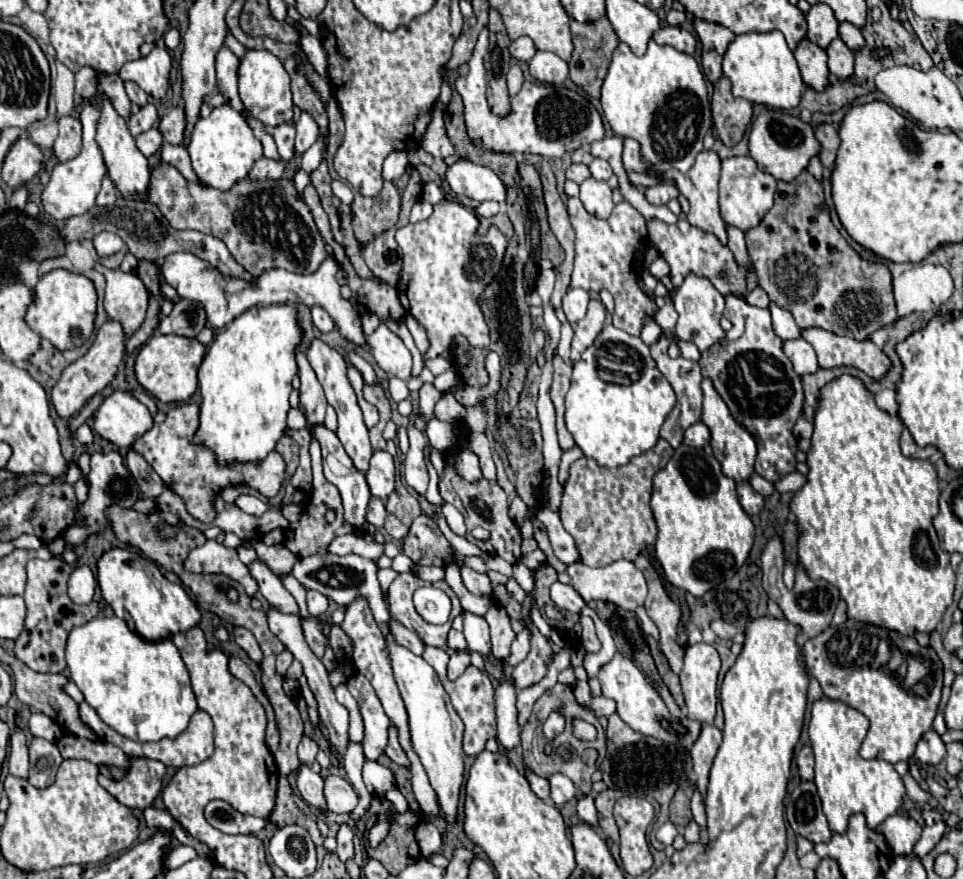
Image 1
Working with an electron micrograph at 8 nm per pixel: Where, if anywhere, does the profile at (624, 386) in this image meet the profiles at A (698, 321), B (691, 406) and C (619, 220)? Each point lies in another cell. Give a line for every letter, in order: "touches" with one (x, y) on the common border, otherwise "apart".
A: apart
B: touches (668, 383)
C: touches (623, 329)

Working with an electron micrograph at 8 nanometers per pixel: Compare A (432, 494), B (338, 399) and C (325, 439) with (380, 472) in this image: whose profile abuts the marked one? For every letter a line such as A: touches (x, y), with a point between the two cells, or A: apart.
A: apart
B: touches (369, 461)
C: touches (368, 484)

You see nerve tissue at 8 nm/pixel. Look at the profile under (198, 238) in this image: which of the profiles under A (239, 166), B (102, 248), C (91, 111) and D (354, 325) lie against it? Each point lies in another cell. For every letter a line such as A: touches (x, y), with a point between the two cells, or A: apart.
A: apart
B: touches (113, 232)
C: touches (78, 215)
D: touches (210, 263)

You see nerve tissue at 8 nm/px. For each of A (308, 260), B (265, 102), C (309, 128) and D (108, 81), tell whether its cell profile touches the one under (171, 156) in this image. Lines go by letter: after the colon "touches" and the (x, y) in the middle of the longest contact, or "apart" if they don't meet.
A: touches (180, 171)
B: apart
C: apart
D: apart

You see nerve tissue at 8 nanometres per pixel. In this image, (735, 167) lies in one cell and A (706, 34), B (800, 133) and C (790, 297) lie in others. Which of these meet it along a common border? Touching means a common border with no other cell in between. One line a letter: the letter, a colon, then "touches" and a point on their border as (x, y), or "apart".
A: apart
B: touches (761, 169)
C: touches (767, 211)

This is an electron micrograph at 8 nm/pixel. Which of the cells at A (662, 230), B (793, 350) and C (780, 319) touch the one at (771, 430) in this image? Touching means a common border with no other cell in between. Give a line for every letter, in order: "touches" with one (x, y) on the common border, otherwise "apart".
A: touches (746, 302)
B: touches (789, 359)
C: touches (772, 326)

